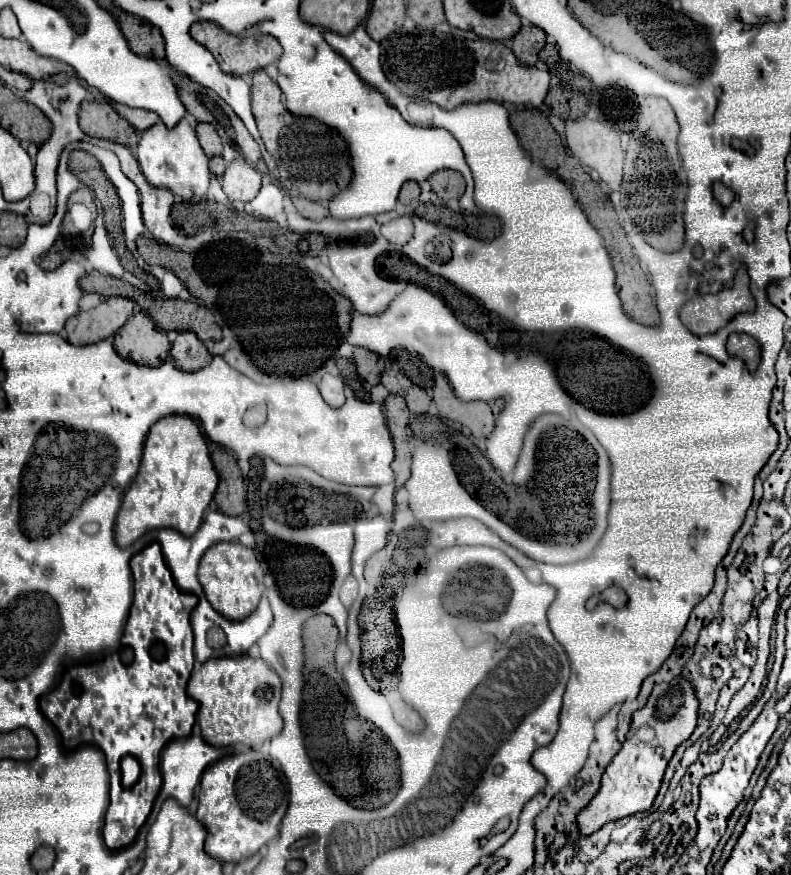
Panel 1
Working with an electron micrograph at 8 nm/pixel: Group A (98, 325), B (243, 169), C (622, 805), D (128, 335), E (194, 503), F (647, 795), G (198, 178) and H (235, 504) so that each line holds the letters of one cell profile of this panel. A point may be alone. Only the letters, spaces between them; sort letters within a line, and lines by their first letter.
A
B
C F
D
E
G
H

